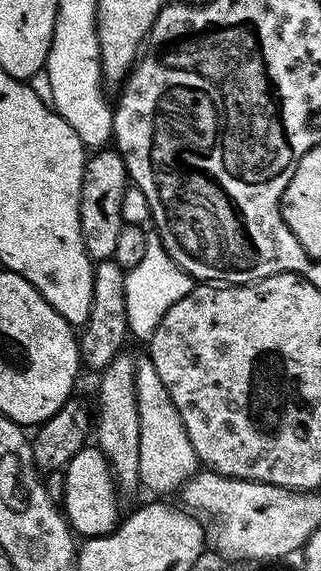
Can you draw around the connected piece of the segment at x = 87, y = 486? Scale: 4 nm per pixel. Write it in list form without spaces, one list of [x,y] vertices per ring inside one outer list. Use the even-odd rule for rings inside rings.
[[[87,446],[66,463],[64,490],[60,497],[66,523],[79,537],[106,536],[119,523],[118,496],[120,489],[115,481],[110,463],[96,446]]]

